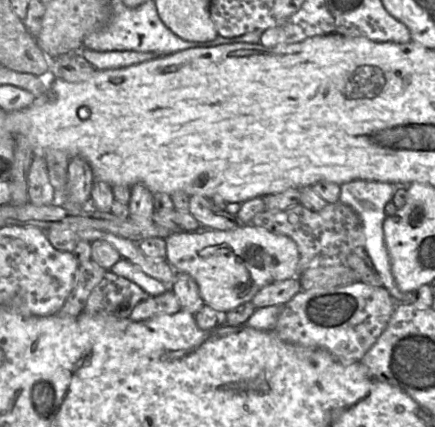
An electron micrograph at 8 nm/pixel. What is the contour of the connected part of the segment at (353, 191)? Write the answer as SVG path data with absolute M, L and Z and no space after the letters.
M352 180L340 185L339 201L345 205L350 206L361 218L363 224L363 231L366 238L365 250L371 258L376 270L378 271L383 286L389 291L394 300L399 302L406 302L407 296L403 294L395 283L389 253L384 241L383 223L386 218L385 205L392 201L395 192L402 187L402 183L380 182L370 180Z

